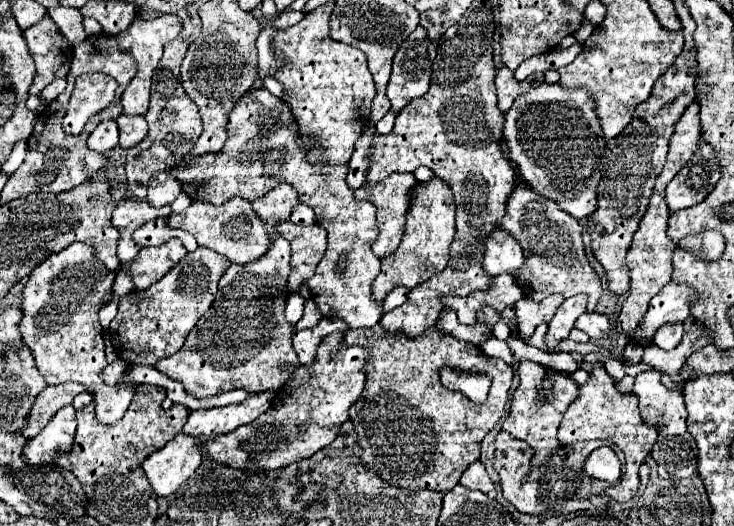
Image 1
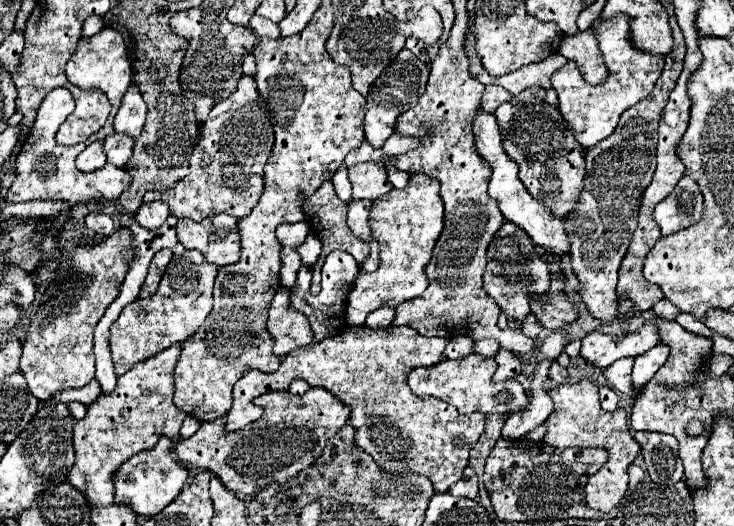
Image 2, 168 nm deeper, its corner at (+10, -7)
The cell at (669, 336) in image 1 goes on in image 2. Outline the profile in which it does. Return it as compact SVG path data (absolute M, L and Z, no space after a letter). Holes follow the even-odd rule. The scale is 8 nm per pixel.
M661 344L653 346L643 356L637 356L635 366L633 366L633 386L637 386L637 388L645 386L655 376L655 372L665 364L667 356L669 356L669 348L665 348Z

